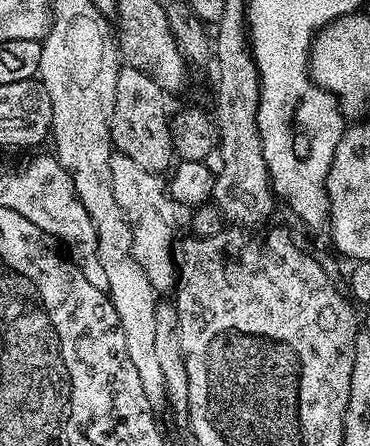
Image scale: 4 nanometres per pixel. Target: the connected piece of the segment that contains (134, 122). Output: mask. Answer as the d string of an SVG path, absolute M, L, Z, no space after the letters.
M129 65L118 71L118 95L114 99L114 115L110 119L112 148L134 159L143 170L161 175L167 174L174 165L168 97L169 94L154 83L149 73Z

